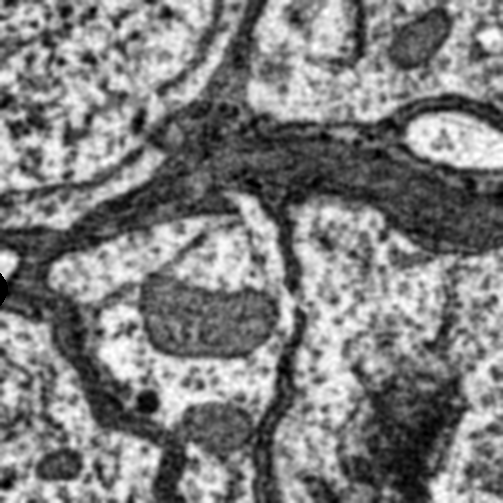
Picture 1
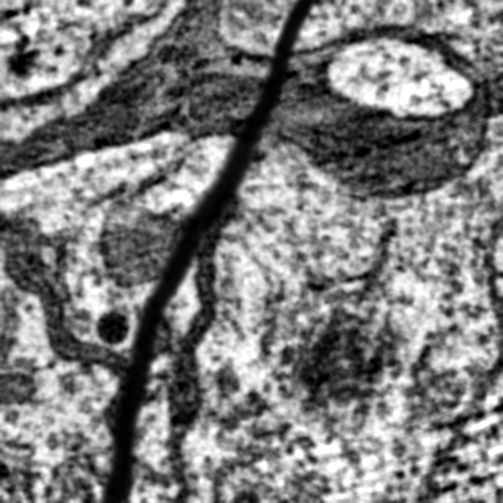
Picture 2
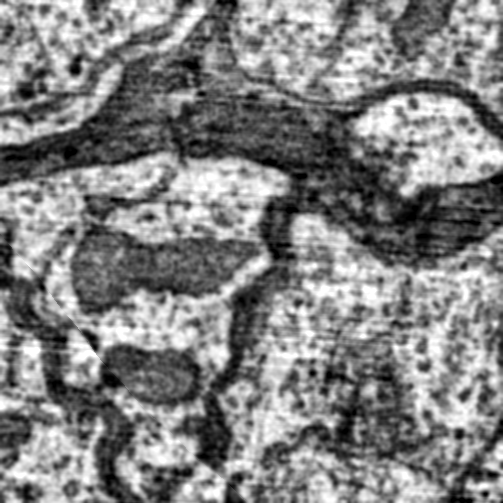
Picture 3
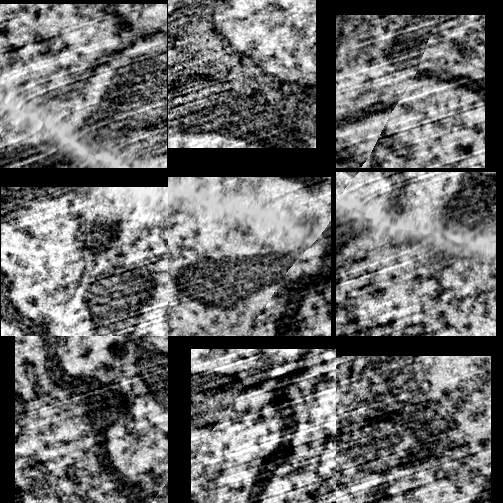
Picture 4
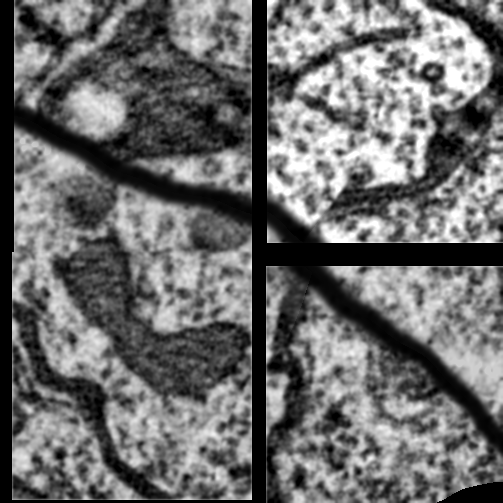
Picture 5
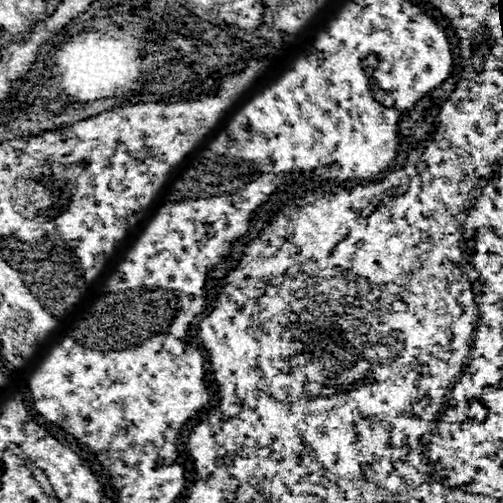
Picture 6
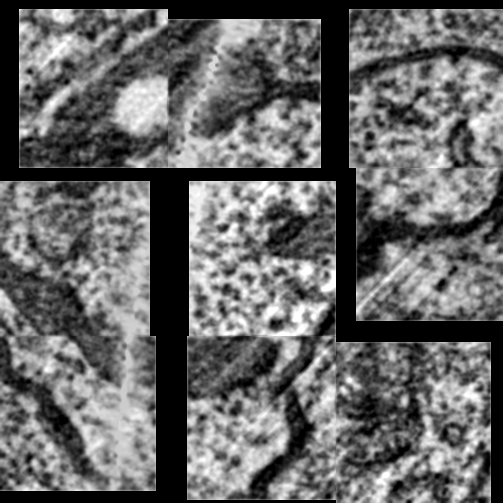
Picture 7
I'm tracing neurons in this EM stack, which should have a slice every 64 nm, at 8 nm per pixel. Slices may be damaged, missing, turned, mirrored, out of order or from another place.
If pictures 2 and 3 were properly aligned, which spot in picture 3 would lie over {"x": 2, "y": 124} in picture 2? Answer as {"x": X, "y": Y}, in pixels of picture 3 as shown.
{"x": 5, "y": 139}

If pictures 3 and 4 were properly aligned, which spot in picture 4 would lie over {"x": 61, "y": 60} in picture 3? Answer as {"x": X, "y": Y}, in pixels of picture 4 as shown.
{"x": 66, "y": 63}

